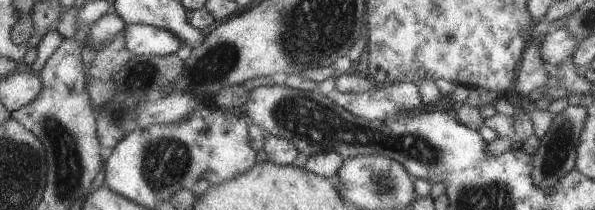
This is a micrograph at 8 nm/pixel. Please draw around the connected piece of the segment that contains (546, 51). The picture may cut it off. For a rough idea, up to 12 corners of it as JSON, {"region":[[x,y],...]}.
{"region":[[564,28],[543,37],[541,58],[552,67],[572,58],[577,40]]}

